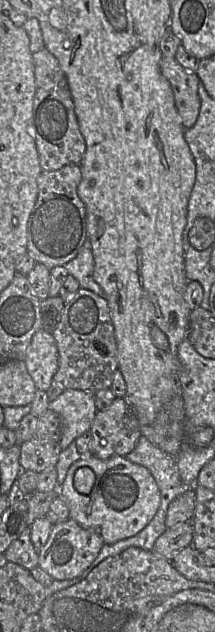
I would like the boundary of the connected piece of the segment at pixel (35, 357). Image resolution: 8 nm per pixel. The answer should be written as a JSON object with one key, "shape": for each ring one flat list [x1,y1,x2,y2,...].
{"shape":[[42,328,34,334,26,351,25,364,37,389,47,392,59,365,58,347,52,333]]}

